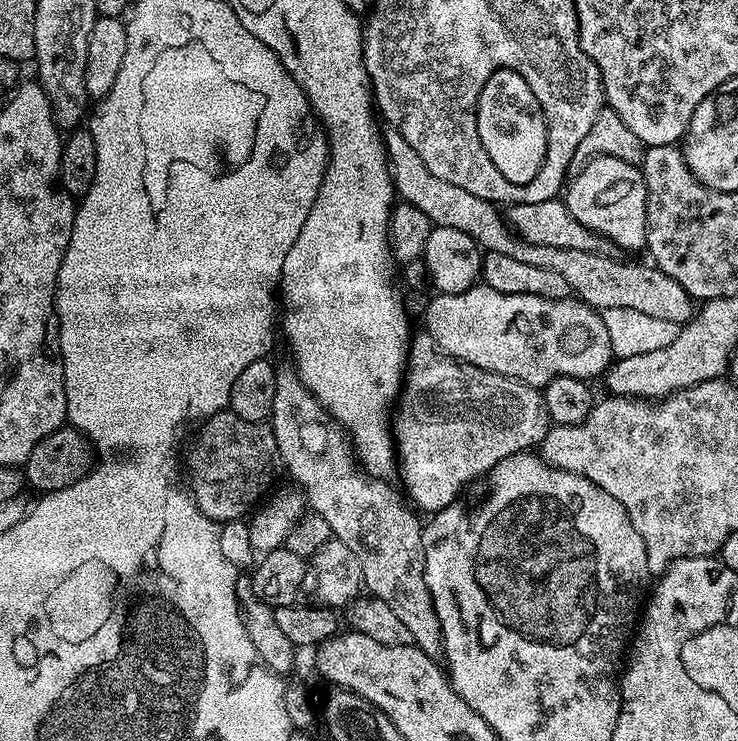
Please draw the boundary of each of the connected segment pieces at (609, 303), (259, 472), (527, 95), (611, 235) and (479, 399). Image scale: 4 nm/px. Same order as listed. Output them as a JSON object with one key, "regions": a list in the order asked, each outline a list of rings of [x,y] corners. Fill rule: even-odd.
{"regions":[[[[385,127],[382,135],[384,149],[388,155],[388,169],[392,175],[392,184],[396,188],[397,197],[406,197],[407,203],[418,206],[431,218],[435,227],[454,226],[454,230],[470,234],[470,238],[474,238],[484,252],[510,254],[510,258],[518,258],[518,262],[526,262],[529,266],[542,266],[545,270],[555,270],[561,278],[566,278],[571,295],[589,304],[591,308],[638,310],[641,314],[666,318],[666,322],[674,322],[681,326],[692,319],[694,315],[692,297],[661,268],[648,262],[631,264],[628,260],[616,260],[615,255],[603,256],[597,252],[562,250],[558,246],[538,246],[526,242],[512,231],[505,213],[491,200],[478,198],[478,194],[470,194],[470,190],[462,190],[462,186],[454,186],[454,182],[442,182],[442,178],[430,174],[422,158],[418,158],[414,146],[410,146],[410,142],[402,138],[397,128]]],[[[225,410],[215,412],[199,428],[200,433],[193,438],[188,448],[188,468],[192,471],[190,495],[206,518],[217,522],[244,520],[265,499],[266,493],[273,487],[271,484],[276,480],[280,451],[271,427],[267,423],[246,422],[246,418],[238,418],[238,414]]],[[[500,68],[494,74],[490,74],[476,103],[476,125],[481,146],[486,150],[486,154],[490,154],[490,162],[498,166],[498,174],[502,174],[506,182],[515,184],[534,182],[540,164],[548,154],[548,126],[544,122],[542,106],[538,98],[534,98],[534,90],[530,90],[526,78],[522,78],[512,68]]],[[[613,156],[594,158],[567,181],[562,199],[582,226],[606,237],[617,249],[636,252],[647,245],[646,182],[637,165]]],[[[427,334],[411,341],[398,411],[394,416],[394,447],[398,453],[398,472],[408,483],[407,499],[421,513],[441,512],[446,506],[457,503],[459,496],[456,495],[471,480],[487,477],[502,458],[535,449],[535,444],[536,447],[543,445],[549,427],[541,389],[455,360]]]]}

